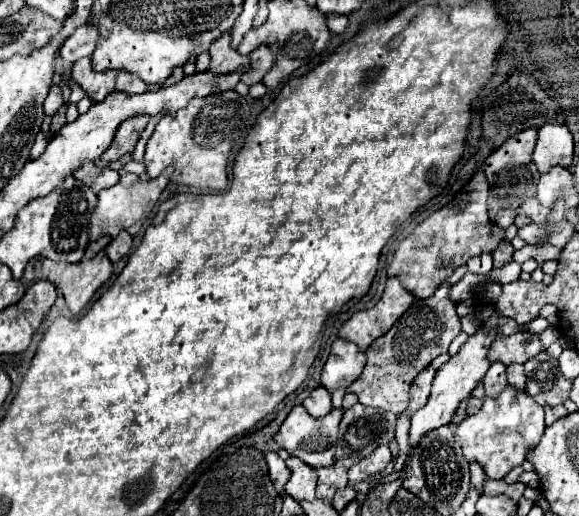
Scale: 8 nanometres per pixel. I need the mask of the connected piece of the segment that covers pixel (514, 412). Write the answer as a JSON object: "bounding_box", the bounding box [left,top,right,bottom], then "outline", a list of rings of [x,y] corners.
{"bounding_box":[454,387,544,479],"outline":[[[506,387],[498,399],[484,399],[478,413],[468,415],[454,431],[464,457],[468,461],[480,463],[488,479],[504,479],[514,467],[526,461],[528,451],[532,451],[544,435],[544,409],[528,395],[514,387]]]}

